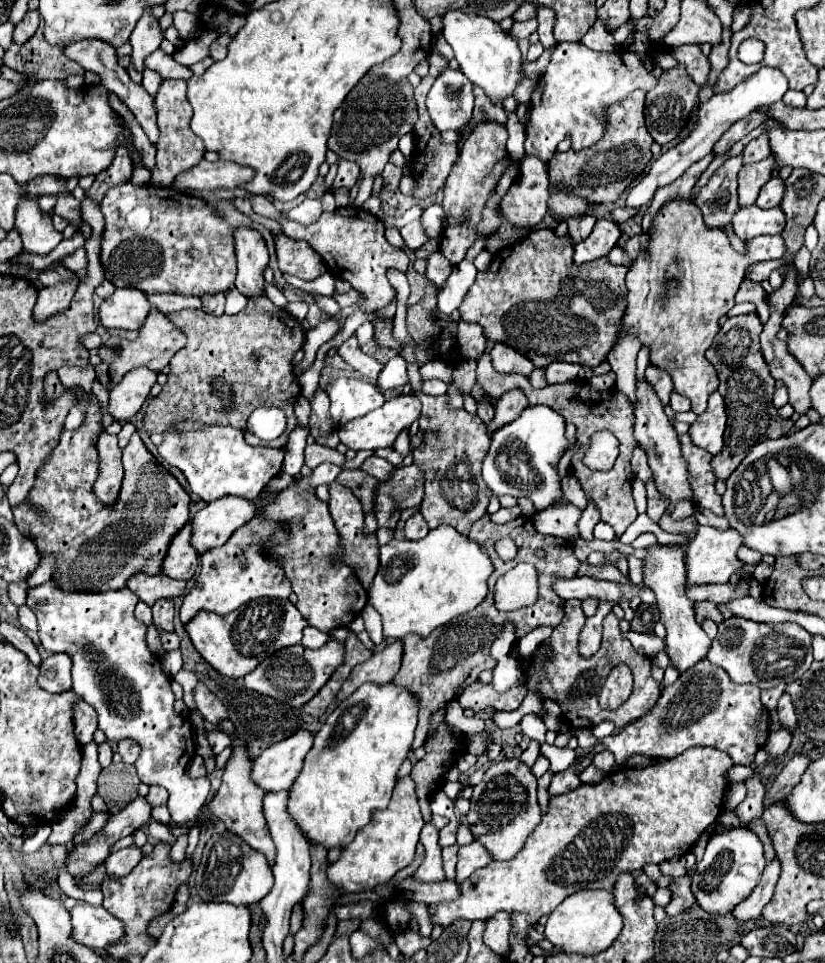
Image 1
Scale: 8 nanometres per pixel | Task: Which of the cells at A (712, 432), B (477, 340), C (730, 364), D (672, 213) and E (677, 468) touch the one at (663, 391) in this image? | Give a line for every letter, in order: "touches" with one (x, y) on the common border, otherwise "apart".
A: apart
B: apart
C: apart
D: touches (665, 372)
E: touches (655, 393)

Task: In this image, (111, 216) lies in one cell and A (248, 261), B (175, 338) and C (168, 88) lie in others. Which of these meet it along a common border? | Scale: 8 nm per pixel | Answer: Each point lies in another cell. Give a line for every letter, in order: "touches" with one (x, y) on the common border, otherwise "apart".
A: touches (234, 251)
B: apart
C: touches (160, 186)

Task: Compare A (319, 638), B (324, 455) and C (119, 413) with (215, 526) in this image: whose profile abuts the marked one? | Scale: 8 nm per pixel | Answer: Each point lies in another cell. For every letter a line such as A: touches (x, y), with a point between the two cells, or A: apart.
A: apart
B: apart
C: apart

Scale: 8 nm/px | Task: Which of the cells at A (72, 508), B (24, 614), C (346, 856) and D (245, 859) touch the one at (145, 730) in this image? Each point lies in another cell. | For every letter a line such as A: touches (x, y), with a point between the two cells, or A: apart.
A: touches (96, 591)
B: touches (35, 615)
C: apart
D: apart

